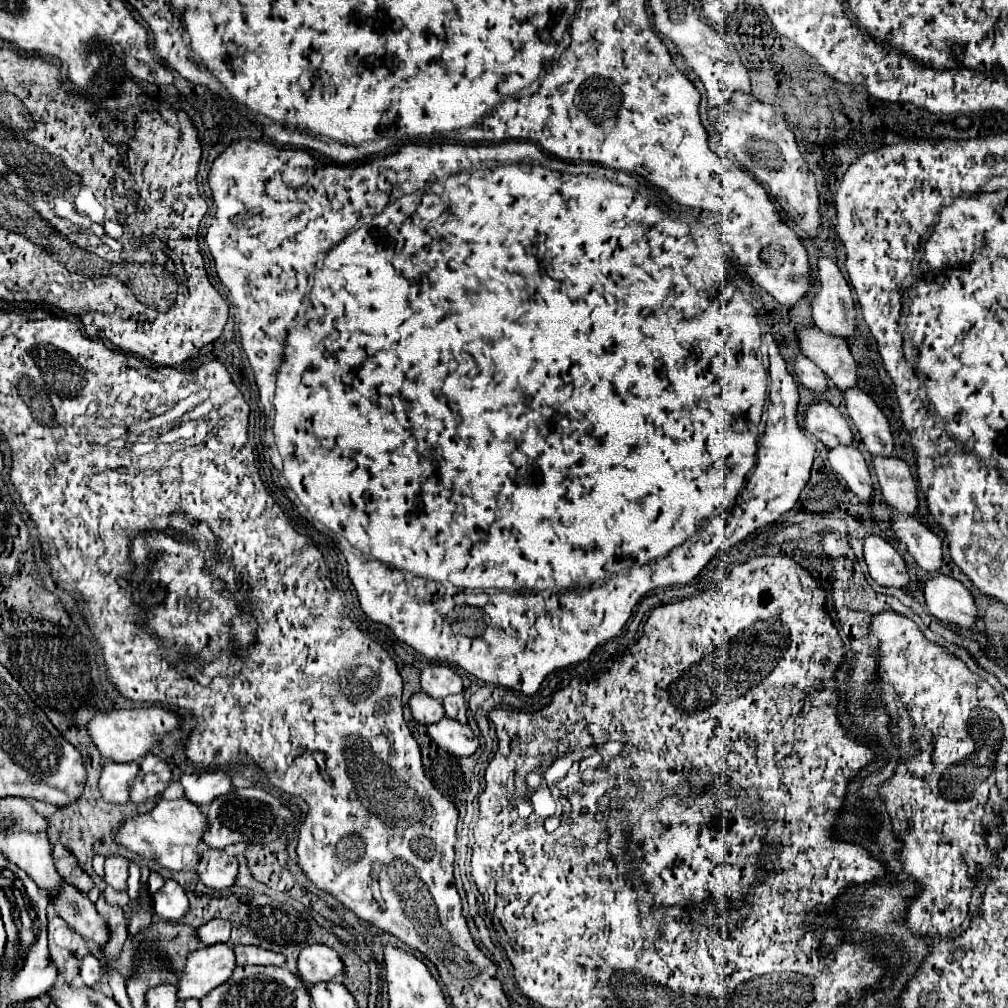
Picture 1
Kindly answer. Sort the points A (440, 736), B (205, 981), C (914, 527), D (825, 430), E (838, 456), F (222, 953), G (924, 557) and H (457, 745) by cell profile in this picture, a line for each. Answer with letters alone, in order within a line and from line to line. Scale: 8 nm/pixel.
A H
B F
C G
D
E

